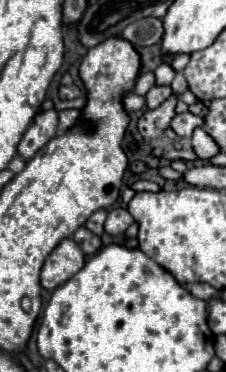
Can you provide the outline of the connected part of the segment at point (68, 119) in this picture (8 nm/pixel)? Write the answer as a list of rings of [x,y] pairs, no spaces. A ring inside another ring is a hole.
[[[60,110],[58,112],[58,130],[60,132],[68,132],[72,126],[76,126],[80,122],[80,116],[82,116],[82,110]]]

